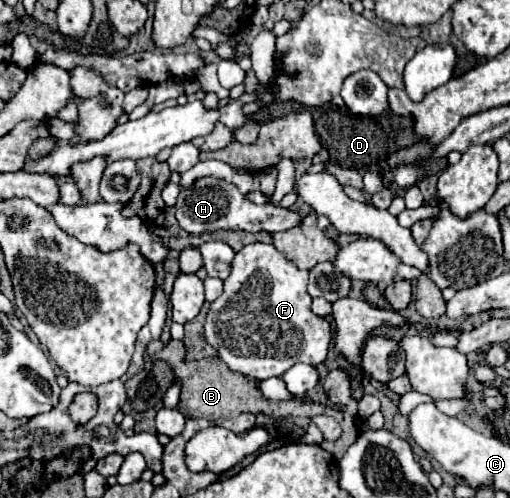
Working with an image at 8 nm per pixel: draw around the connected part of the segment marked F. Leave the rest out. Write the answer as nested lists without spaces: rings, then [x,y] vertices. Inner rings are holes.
[[[253,243],[235,253],[231,273],[223,281],[223,293],[211,303],[205,319],[205,341],[217,351],[231,371],[243,373],[249,379],[267,379],[283,375],[297,363],[319,365],[325,361],[333,341],[327,319],[311,311],[311,297],[307,293],[307,271],[297,269],[271,243]]]

